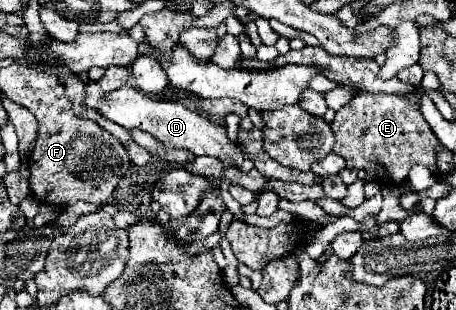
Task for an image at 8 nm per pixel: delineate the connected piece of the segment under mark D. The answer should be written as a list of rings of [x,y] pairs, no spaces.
[[[87,82],[87,100],[91,108],[101,112],[105,118],[117,122],[123,128],[139,128],[143,132],[149,132],[155,140],[159,140],[165,148],[179,148],[187,150],[193,156],[213,156],[217,160],[229,162],[235,168],[241,168],[243,164],[243,152],[237,144],[233,144],[227,136],[227,128],[223,124],[217,124],[181,102],[171,102],[171,100],[155,100],[131,86],[121,86],[119,90],[113,90],[105,94],[95,82]]]

